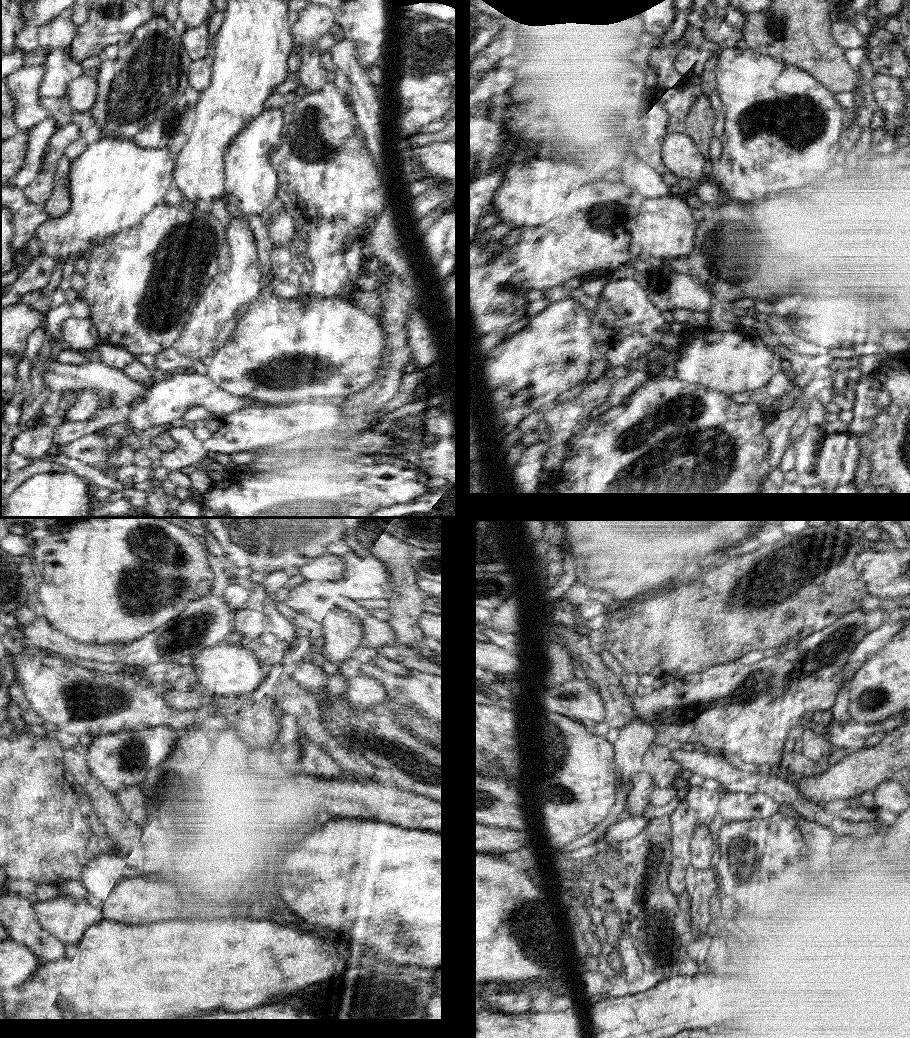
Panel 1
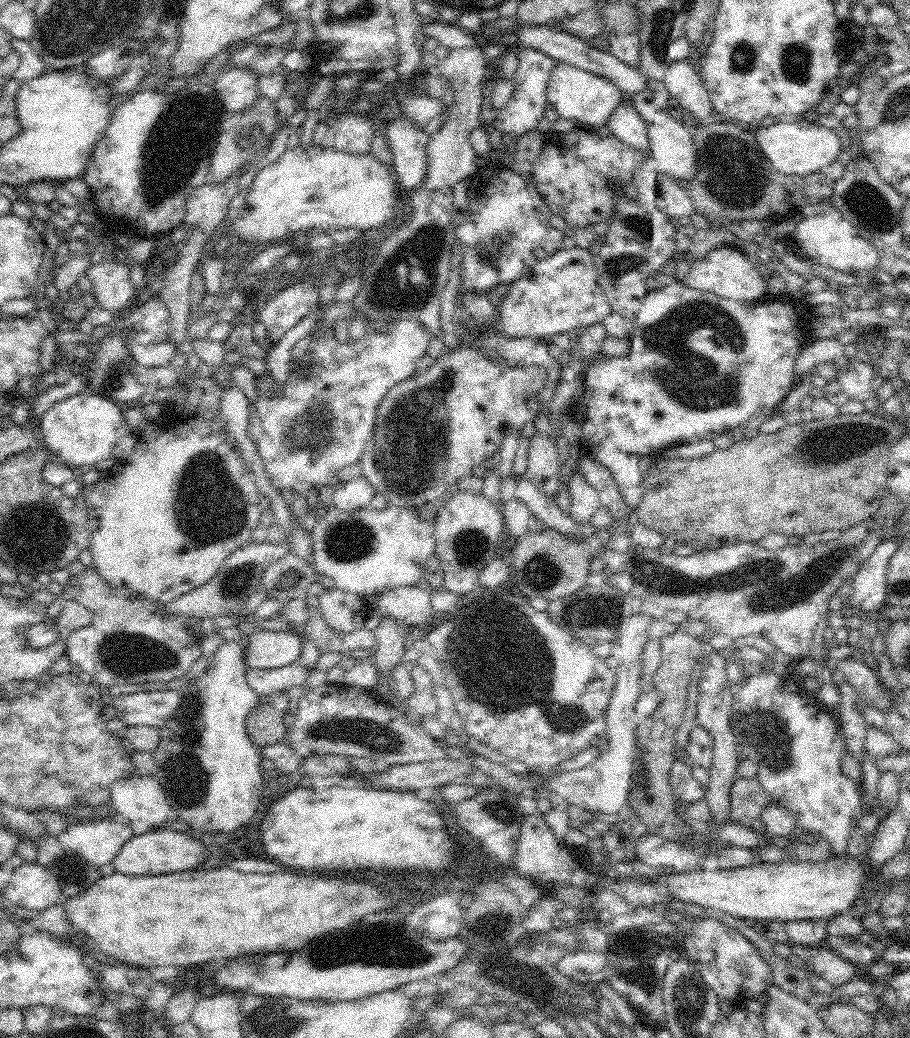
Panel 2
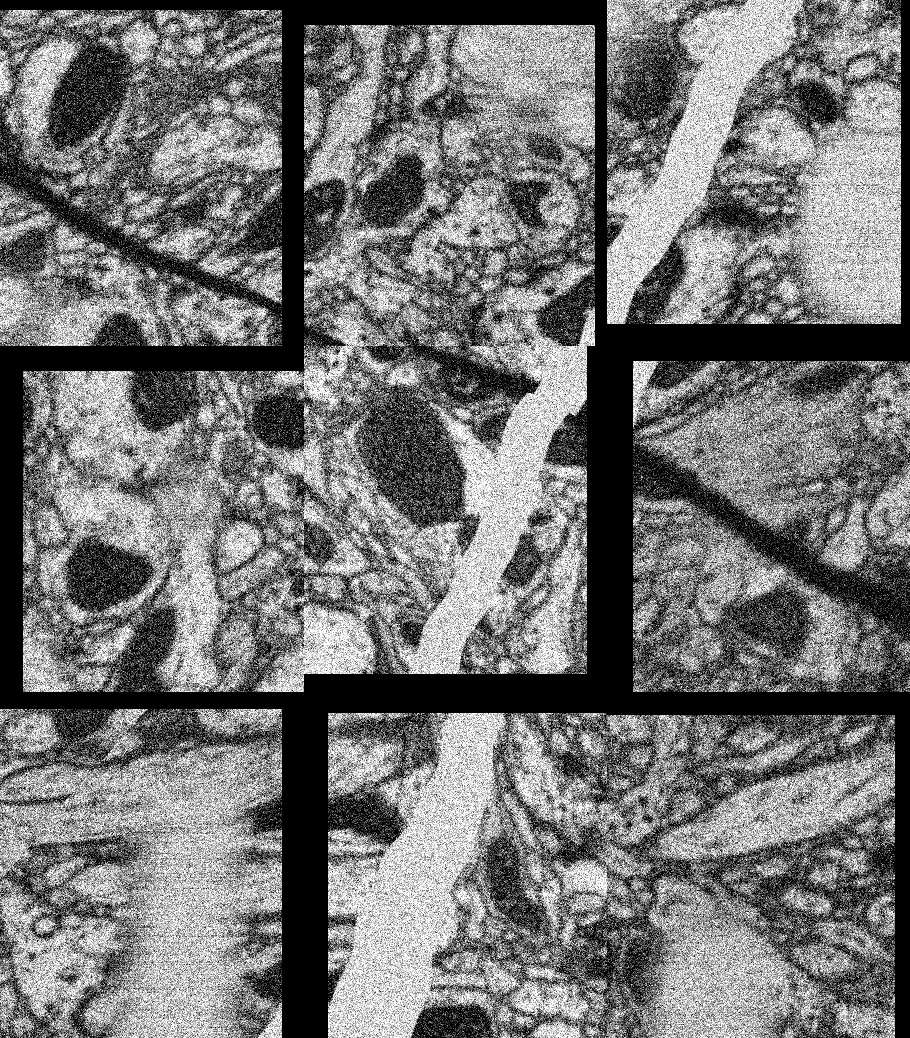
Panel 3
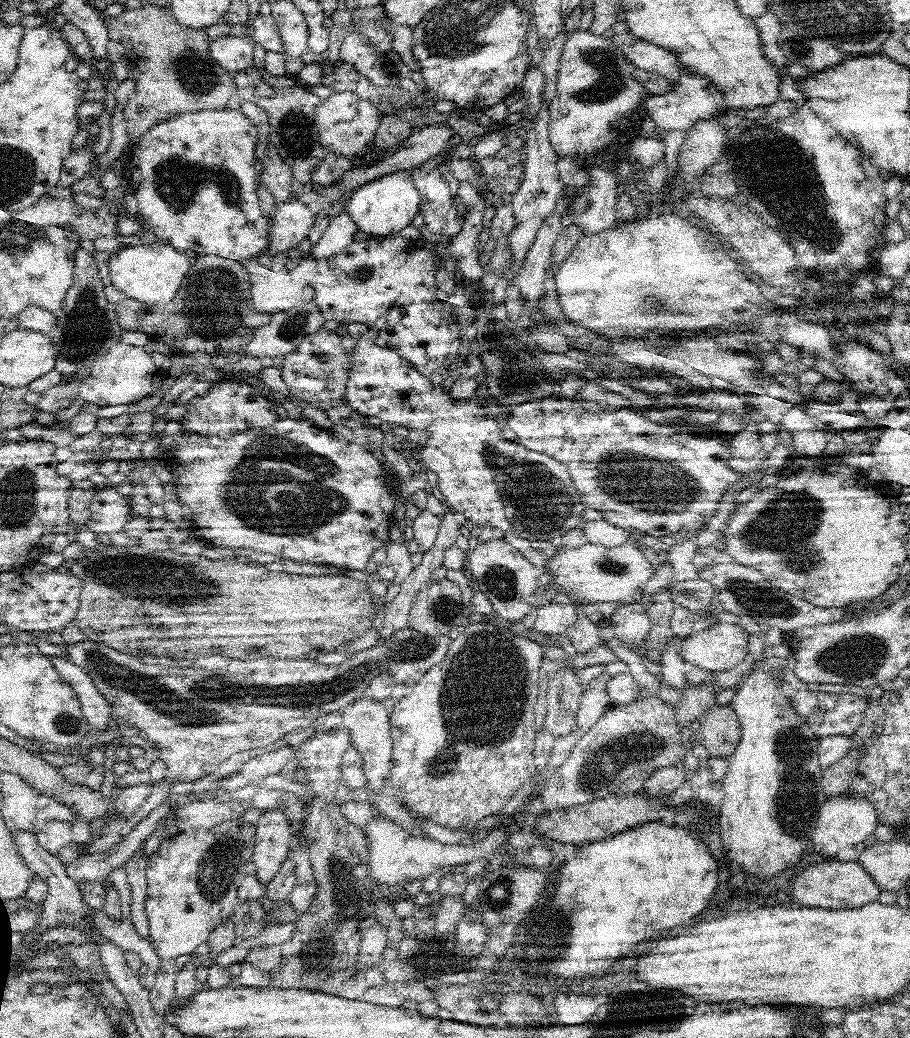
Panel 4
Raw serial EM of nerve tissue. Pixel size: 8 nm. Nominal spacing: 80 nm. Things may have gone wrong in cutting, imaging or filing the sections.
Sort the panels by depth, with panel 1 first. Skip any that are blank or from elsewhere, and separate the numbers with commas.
1, 4, 2, 3

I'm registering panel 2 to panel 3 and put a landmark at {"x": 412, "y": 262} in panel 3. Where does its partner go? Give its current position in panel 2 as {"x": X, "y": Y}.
{"x": 527, "y": 312}

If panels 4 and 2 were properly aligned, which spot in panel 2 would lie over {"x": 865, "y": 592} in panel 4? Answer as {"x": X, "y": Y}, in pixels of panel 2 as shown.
{"x": 126, "y": 588}

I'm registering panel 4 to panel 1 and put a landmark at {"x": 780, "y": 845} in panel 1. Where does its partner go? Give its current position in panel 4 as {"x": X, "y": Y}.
{"x": 170, "y": 868}

